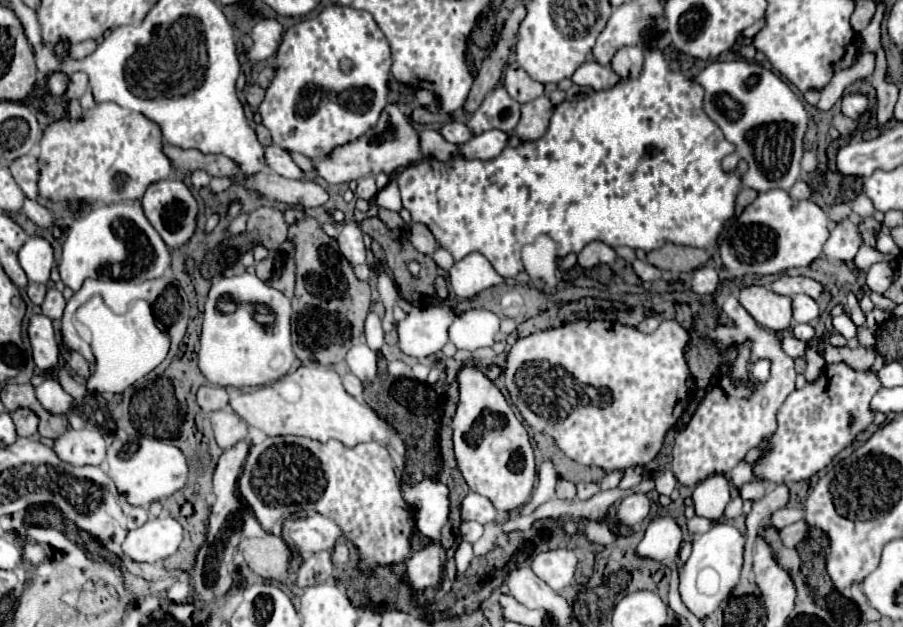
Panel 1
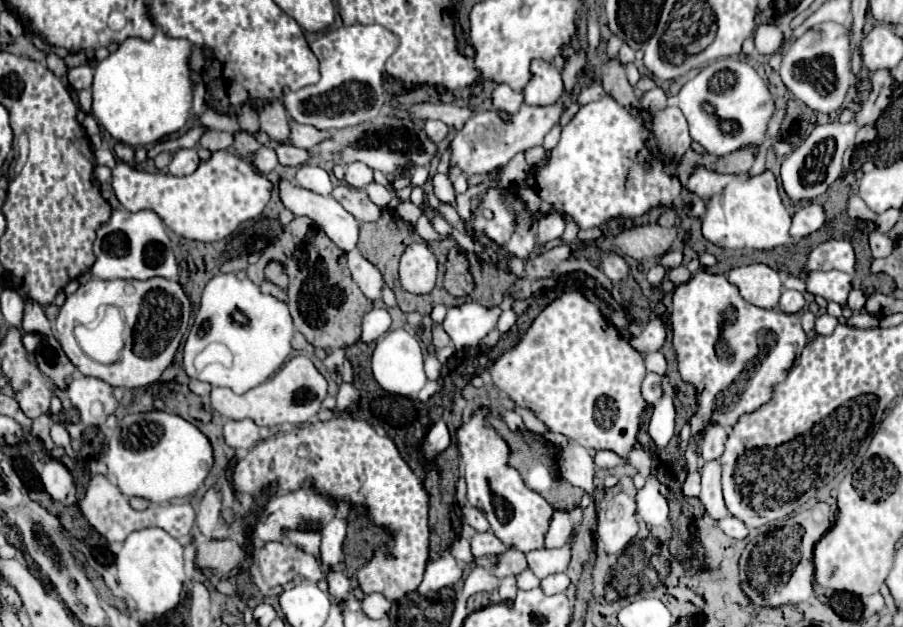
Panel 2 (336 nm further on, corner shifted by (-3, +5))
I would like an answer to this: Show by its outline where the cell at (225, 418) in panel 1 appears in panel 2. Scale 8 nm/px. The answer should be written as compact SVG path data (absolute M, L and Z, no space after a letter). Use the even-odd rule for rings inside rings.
M251 419L225 421L225 425L223 425L223 437L225 437L225 443L229 447L233 447L233 449L251 449L261 439L271 437L271 429L259 427Z

